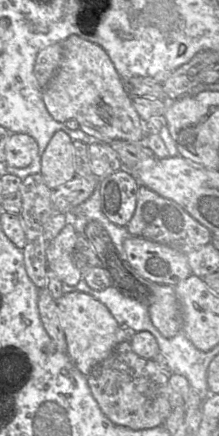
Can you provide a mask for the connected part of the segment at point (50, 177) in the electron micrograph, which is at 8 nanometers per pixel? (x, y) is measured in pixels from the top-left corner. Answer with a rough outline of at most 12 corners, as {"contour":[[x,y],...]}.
{"contour":[[57,131],[41,156],[51,190],[76,176],[73,140]]}

